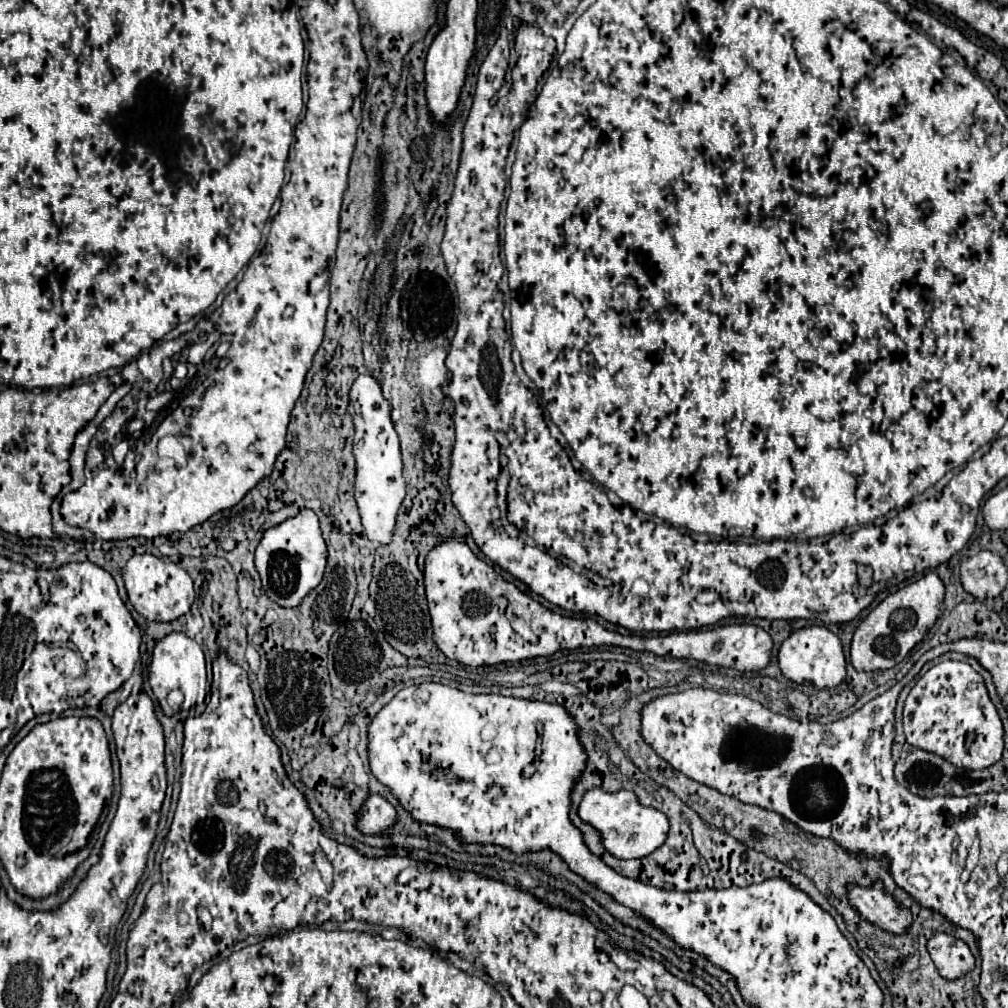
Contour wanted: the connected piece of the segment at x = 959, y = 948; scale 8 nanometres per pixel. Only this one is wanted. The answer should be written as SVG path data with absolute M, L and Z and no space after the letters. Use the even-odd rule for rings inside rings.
M934 934L934 938L926 942L926 948L944 980L962 978L974 968L974 956L968 946L950 934Z

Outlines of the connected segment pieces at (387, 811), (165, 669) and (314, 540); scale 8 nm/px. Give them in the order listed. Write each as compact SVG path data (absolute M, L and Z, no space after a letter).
M368 796L358 812L356 828L362 834L380 834L396 820L396 810L382 796Z
M180 632L168 634L154 648L150 672L148 672L148 682L150 682L150 688L152 688L156 700L160 702L160 708L166 716L174 716L174 710L168 706L166 696L168 696L168 692L172 692L176 688L182 690L182 694L184 694L182 710L192 710L198 704L198 698L204 696L204 688L206 688L206 662L204 662L202 648L186 634L180 634Z
M302 510L298 516L266 530L256 548L256 570L262 578L262 590L274 604L282 608L300 606L304 596L320 584L324 568L326 542L322 538L318 518L312 510Z

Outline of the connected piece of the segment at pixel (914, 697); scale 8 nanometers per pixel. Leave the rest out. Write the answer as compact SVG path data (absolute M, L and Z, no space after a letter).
M944 660L932 666L910 690L902 710L902 724L908 744L930 750L960 768L988 768L1004 752L1000 714L988 696L984 678L968 662Z

